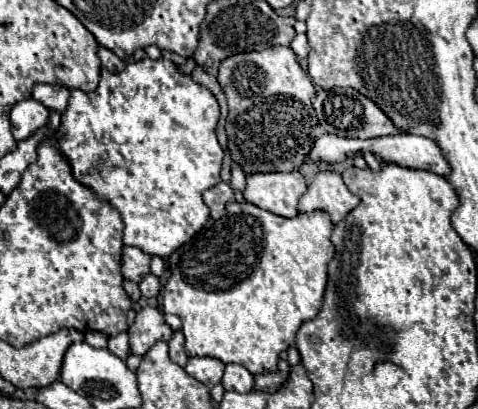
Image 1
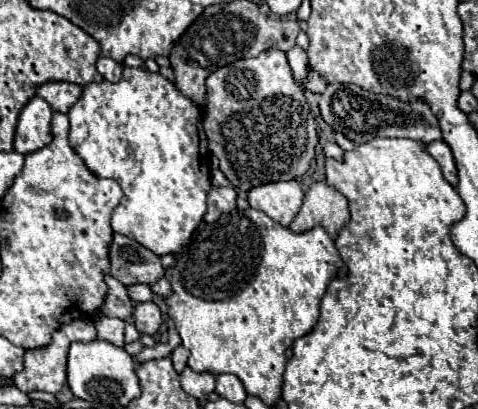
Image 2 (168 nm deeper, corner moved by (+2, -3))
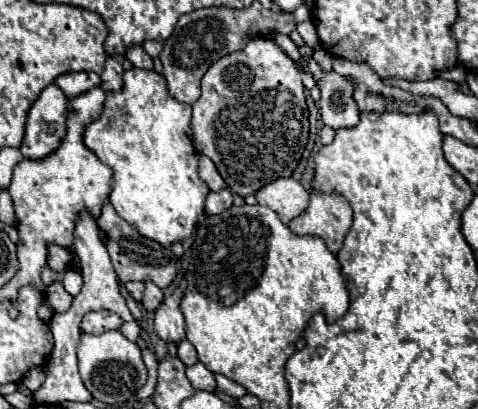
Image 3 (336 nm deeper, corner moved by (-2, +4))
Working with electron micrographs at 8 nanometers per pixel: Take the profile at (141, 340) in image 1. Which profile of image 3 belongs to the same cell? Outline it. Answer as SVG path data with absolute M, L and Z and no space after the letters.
M146 281L144 285L146 285L146 291L144 291L144 297L142 297L142 307L144 307L148 313L154 313L154 311L162 305L164 293L162 293L160 287L156 287L156 285L150 283L150 281Z

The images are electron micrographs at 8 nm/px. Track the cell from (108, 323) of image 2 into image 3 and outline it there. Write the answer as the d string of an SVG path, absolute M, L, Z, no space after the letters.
M130 321L130 323L122 323L118 331L120 331L126 339L130 339L130 341L138 341L142 329L140 329L140 325L138 325L136 321Z

